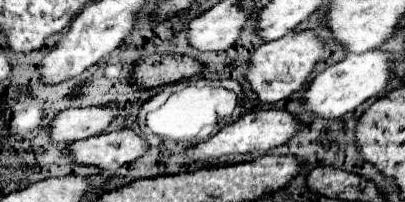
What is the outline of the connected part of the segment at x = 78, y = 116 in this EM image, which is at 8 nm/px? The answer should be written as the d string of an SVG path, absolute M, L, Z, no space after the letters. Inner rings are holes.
M117 106L67 108L49 122L51 142L75 142L101 134L119 114Z

